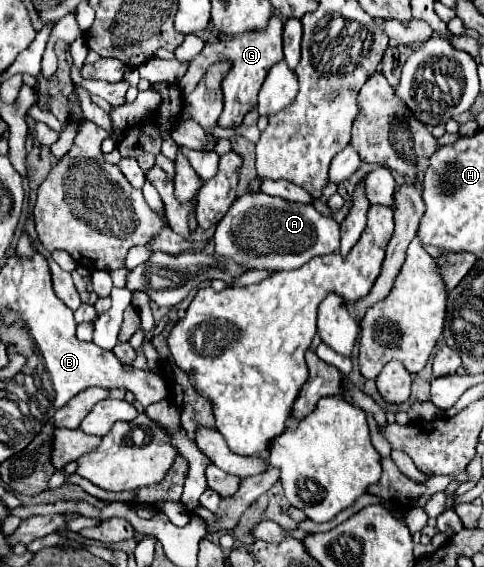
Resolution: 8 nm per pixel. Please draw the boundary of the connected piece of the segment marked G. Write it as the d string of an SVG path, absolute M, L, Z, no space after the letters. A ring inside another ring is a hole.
M271 18L265 32L251 32L251 34L241 34L241 36L221 36L221 38L207 42L203 52L193 62L189 62L187 72L178 83L183 96L196 88L210 65L217 64L217 62L229 62L231 68L229 68L227 76L223 78L225 108L219 118L219 126L229 126L229 128L239 126L243 122L243 116L257 106L257 92L259 92L267 72L271 70L271 66L275 66L277 62L283 60L283 40L281 40L283 26L285 26L285 20Z

